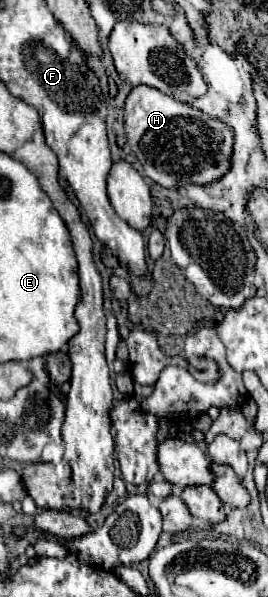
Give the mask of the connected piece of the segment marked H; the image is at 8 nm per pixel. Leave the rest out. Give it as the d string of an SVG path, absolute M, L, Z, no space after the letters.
M134 86L124 106L124 126L130 148L140 160L148 178L166 188L184 184L210 184L230 170L232 130L208 114L154 90Z

